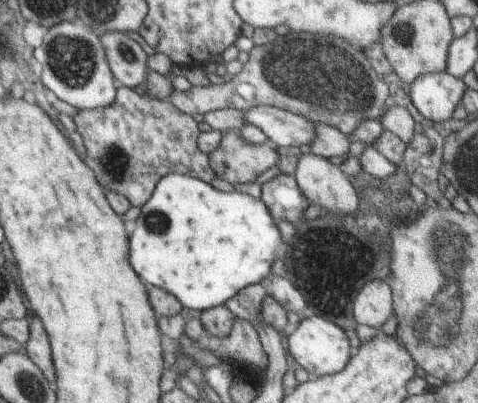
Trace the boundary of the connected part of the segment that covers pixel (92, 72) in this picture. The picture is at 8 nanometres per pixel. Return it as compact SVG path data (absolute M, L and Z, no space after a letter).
M58 23L44 35L42 43L33 49L36 61L42 65L42 86L48 87L58 99L70 103L78 110L104 109L114 101L116 85L109 67L109 57L96 31L86 23Z

